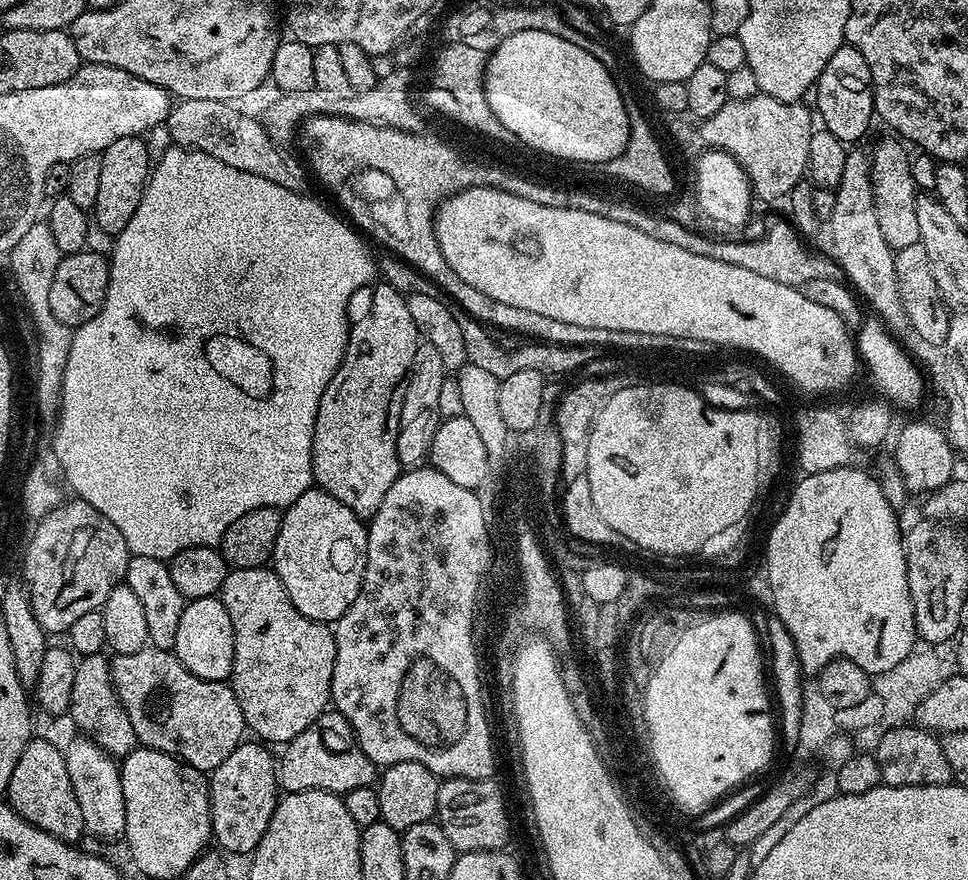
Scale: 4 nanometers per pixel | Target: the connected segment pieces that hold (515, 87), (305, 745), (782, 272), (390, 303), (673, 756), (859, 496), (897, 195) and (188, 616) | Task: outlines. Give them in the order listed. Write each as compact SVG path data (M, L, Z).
M530 29L522 30L520 33L512 34L501 45L490 52L484 66L484 89L486 98L490 102L490 110L506 126L509 137L522 138L536 143L536 148L548 148L554 150L559 156L616 156L616 151L622 148L622 140L618 136L624 134L624 114L626 106L622 104L623 94L621 85L612 85L612 72L603 71L599 66L594 66L594 54L574 42L558 38L555 34L548 34L545 30Z
M326 710L298 738L283 745L284 757L278 760L278 784L285 793L302 790L322 790L343 794L375 785L378 766L362 750L356 741L356 731L346 718L335 710Z
M309 116L302 125L302 140L303 136L304 152L308 155L306 164L311 175L313 172L324 183L325 190L348 211L347 219L361 233L370 234L373 241L380 236L375 242L377 245L382 246L388 240L384 248L392 244L388 252L393 257L401 256L410 267L429 276L433 285L442 282L442 286L462 286L462 278L458 278L458 274L450 270L446 258L442 258L434 227L434 209L442 198L453 196L464 188L497 188L542 206L602 214L611 220L626 222L626 226L634 226L634 230L642 230L642 234L650 234L650 238L662 238L662 242L682 246L682 250L691 250L706 258L718 258L718 262L730 262L730 266L743 266L746 270L754 270L754 274L762 274L762 278L782 282L782 286L798 286L799 292L810 284L810 276L818 274L822 268L818 262L821 253L808 249L804 245L807 243L787 219L774 221L761 240L714 241L686 230L685 226L678 225L664 214L655 216L652 210L641 214L586 195L567 195L525 183L520 179L519 171L507 172L492 164L467 160L446 141L436 136L419 136L416 130L377 126L341 116Z
M379 284L371 289L372 305L369 306L368 313L357 324L355 321L349 327L348 345L342 362L334 378L330 378L330 386L322 390L322 402L318 402L312 443L312 479L315 487L338 498L342 506L350 506L350 510L354 510L354 514L361 518L373 516L378 506L382 506L386 490L394 486L401 474L396 443L402 398L406 394L408 376L414 366L416 348L422 342L420 332L414 326L414 318L410 318L410 306L405 293L400 293L388 284Z
M724 610L719 613L719 615L714 616L711 619L711 623L705 624L705 622L701 622L697 625L692 625L692 634L688 636L683 636L680 639L680 644L674 645L674 650L672 652L672 657L665 661L664 668L659 668L656 672L656 681L652 680L652 685L648 688L648 702L646 703L645 714L646 714L646 722L650 724L650 738L655 741L656 744L656 761L658 762L658 770L664 771L664 777L666 777L666 786L672 787L673 794L676 795L676 800L680 800L680 804L684 804L684 808L703 808L703 810L707 811L717 802L724 800L726 796L729 795L733 790L739 789L741 785L745 782L751 781L753 779L752 776L755 772L760 772L763 770L764 767L767 766L768 763L772 760L772 747L778 744L778 732L777 729L774 727L774 708L773 705L770 703L768 705L768 698L770 702L770 688L769 685L766 683L766 660L765 657L762 655L760 657L760 646L762 650L762 644L756 641L756 632L752 629L752 624L750 621L747 620L746 617L743 616L740 610Z
M857 466L835 468L834 470L816 470L805 475L805 482L800 483L800 492L795 492L792 508L786 509L784 520L776 528L776 536L770 541L770 590L776 596L773 604L775 619L780 620L790 632L794 645L798 650L798 658L805 673L819 674L832 660L849 659L857 663L869 674L893 669L898 662L911 655L918 644L916 635L916 619L914 618L914 602L910 598L908 585L908 554L904 550L904 536L900 524L896 521L897 509L886 502L886 494L882 494L879 479L871 471L863 472Z
M899 139L884 140L870 152L873 198L876 203L879 229L893 250L914 246L920 242L918 218L914 211L918 189L912 177L913 161L908 161L909 149Z
M219 595L189 600L185 603L182 618L178 622L178 638L174 651L182 666L186 666L186 670L198 678L227 681L231 677L234 662L234 626L230 626L230 614L226 614L226 606L220 601Z

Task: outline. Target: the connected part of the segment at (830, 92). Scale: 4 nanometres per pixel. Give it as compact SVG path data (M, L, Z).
M846 42L838 50L834 50L830 62L826 62L822 74L816 80L815 96L815 111L818 113L819 123L820 120L824 123L821 124L823 131L834 134L834 138L838 138L846 146L855 145L855 140L860 140L867 134L876 111L870 66L866 66L866 58L858 54L853 44Z

